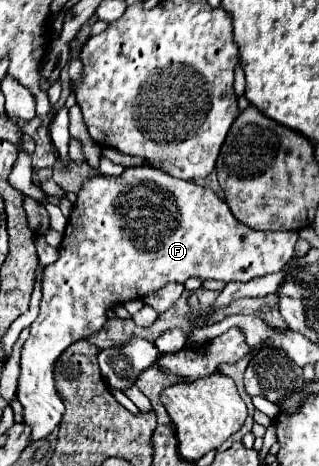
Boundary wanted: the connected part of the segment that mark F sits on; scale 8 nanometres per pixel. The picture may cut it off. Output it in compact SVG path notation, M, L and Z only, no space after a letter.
M152 166L126 168L122 176L110 178L104 174L90 176L68 218L64 240L60 244L60 256L54 264L44 268L42 278L42 302L40 314L30 326L30 336L22 346L20 378L18 378L18 400L24 406L24 422L32 428L32 440L46 438L62 420L64 404L56 392L56 362L62 352L90 334L102 330L108 320L108 310L128 302L142 300L168 282L184 284L188 278L200 280L222 280L222 282L248 282L256 276L280 272L286 262L294 256L294 244L298 234L292 230L284 232L256 232L240 224L228 204L220 200L214 190L202 188L190 180L172 178L164 170Z

